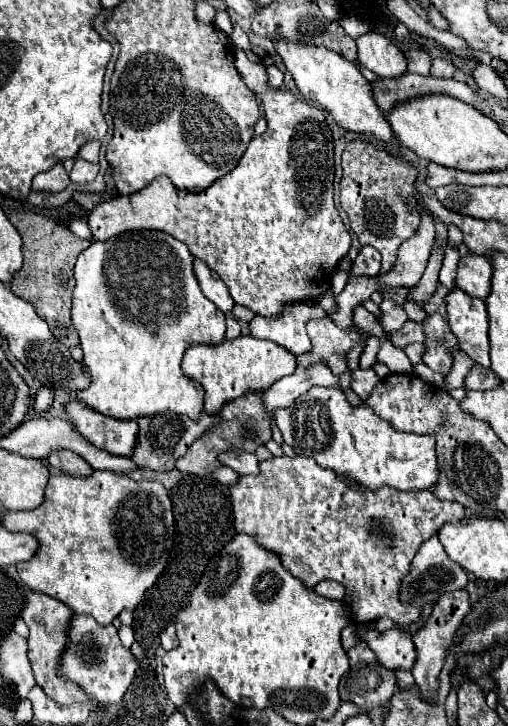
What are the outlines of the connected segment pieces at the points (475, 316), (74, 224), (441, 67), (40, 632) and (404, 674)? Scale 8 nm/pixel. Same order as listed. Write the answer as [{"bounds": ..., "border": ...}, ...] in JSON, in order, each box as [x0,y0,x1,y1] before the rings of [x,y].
[{"bounds":[447,289,489,367],"border":[[[453,289],[447,295],[447,313],[449,313],[449,327],[451,333],[459,339],[459,347],[481,367],[489,367],[489,315],[487,305],[483,299],[469,297],[461,289]]]},{"bounds":[71,219,93,241],"border":[[[75,219],[75,221],[71,221],[71,231],[77,235],[77,237],[81,237],[81,239],[87,239],[87,241],[93,241],[93,235],[91,235],[91,227],[87,225],[87,221],[81,221],[81,219]]]},{"bounds":[431,57,455,79],"border":[[[441,57],[433,59],[433,65],[431,65],[431,75],[433,75],[433,77],[451,79],[451,77],[453,77],[453,73],[455,73],[455,67],[451,65],[451,61],[441,59]]]},{"bounds":[23,593,89,705],"border":[[[31,593],[27,603],[25,603],[25,609],[23,609],[23,619],[29,627],[29,653],[27,653],[27,657],[29,657],[29,663],[33,669],[35,683],[59,705],[71,705],[77,701],[87,701],[89,695],[77,683],[65,681],[57,671],[61,653],[67,649],[65,647],[67,645],[67,631],[69,631],[71,619],[73,619],[73,611],[49,595]]]},{"bounds":[395,669,415,693],"border":[[[397,669],[397,671],[395,671],[395,675],[397,675],[397,689],[395,689],[395,693],[403,691],[403,689],[407,689],[407,687],[411,687],[411,685],[415,685],[411,671],[405,671],[405,669]]]}]

